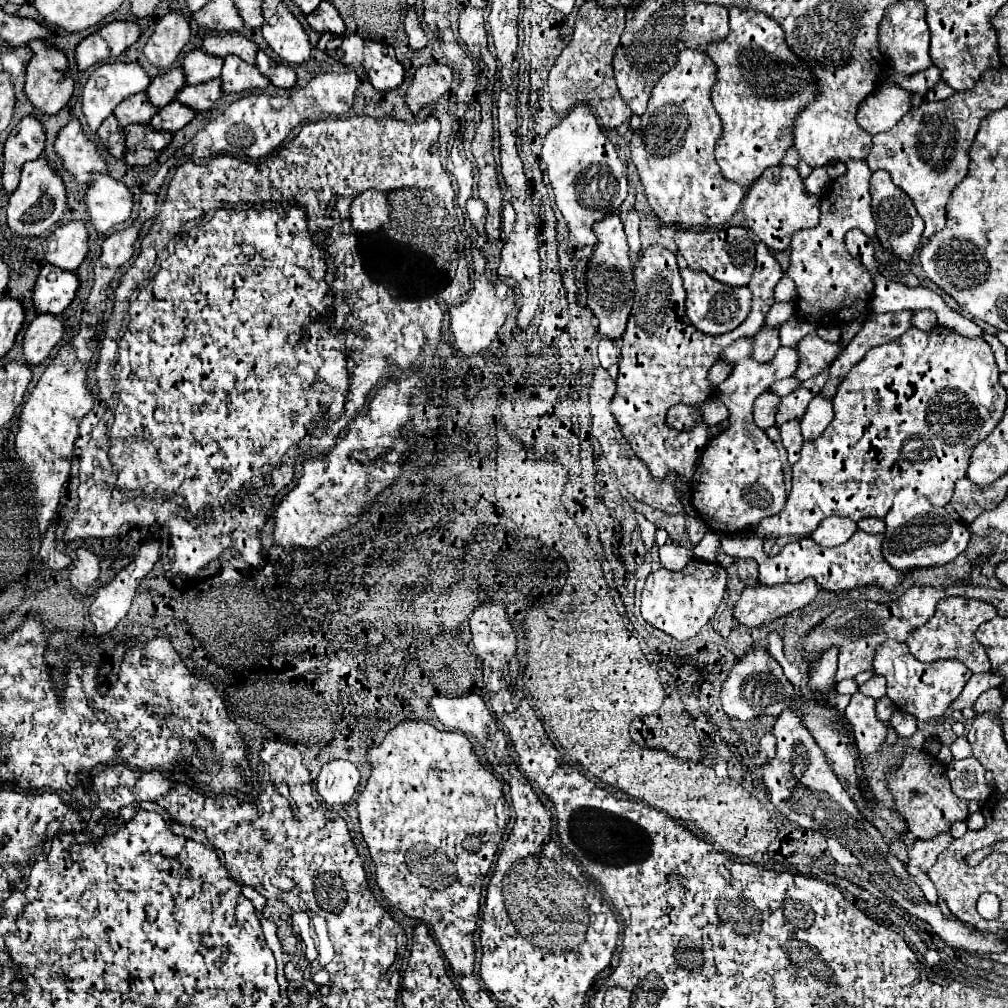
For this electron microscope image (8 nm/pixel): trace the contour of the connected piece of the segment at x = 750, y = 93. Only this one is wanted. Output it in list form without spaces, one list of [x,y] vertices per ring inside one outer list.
[[[731,8],[729,10],[729,34],[719,40],[709,44],[707,54],[709,58],[717,64],[717,82],[711,92],[713,106],[723,122],[723,136],[717,144],[717,164],[721,166],[721,174],[725,180],[741,184],[743,188],[749,188],[765,168],[777,166],[785,152],[793,146],[791,142],[791,128],[793,128],[793,118],[797,112],[809,104],[815,94],[815,78],[809,72],[809,68],[803,64],[801,58],[797,58],[785,44],[783,40],[783,30],[775,20],[769,20],[761,12],[753,10],[739,10]]]

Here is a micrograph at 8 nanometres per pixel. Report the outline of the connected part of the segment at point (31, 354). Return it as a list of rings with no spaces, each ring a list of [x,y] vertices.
[[[41,314],[37,316],[25,336],[23,336],[23,360],[29,366],[41,364],[49,352],[53,350],[53,346],[61,340],[63,336],[63,320],[59,320],[59,316],[51,316],[51,314]]]

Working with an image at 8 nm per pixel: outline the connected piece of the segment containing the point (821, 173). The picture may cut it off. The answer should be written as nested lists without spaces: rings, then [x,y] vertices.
[[[823,166],[823,168],[813,168],[811,174],[809,174],[803,182],[805,182],[805,188],[807,188],[809,192],[821,194],[821,192],[829,186],[831,178],[829,178],[829,174],[825,172],[825,166]]]

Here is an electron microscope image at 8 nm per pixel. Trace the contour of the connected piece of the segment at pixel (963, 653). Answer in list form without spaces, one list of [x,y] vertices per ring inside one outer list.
[[[947,596],[945,600],[939,600],[935,616],[921,626],[919,630],[909,636],[907,646],[909,652],[919,660],[919,662],[937,662],[937,660],[959,660],[963,662],[973,674],[983,674],[991,670],[989,658],[985,648],[975,640],[973,632],[977,630],[979,624],[991,620],[997,616],[997,608],[993,604],[985,604],[985,600],[969,600],[965,596]]]

